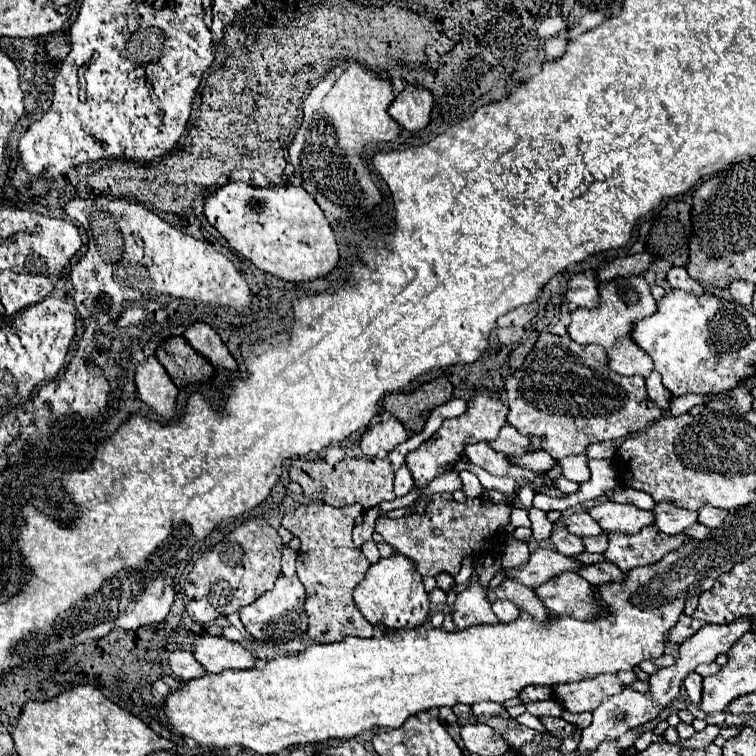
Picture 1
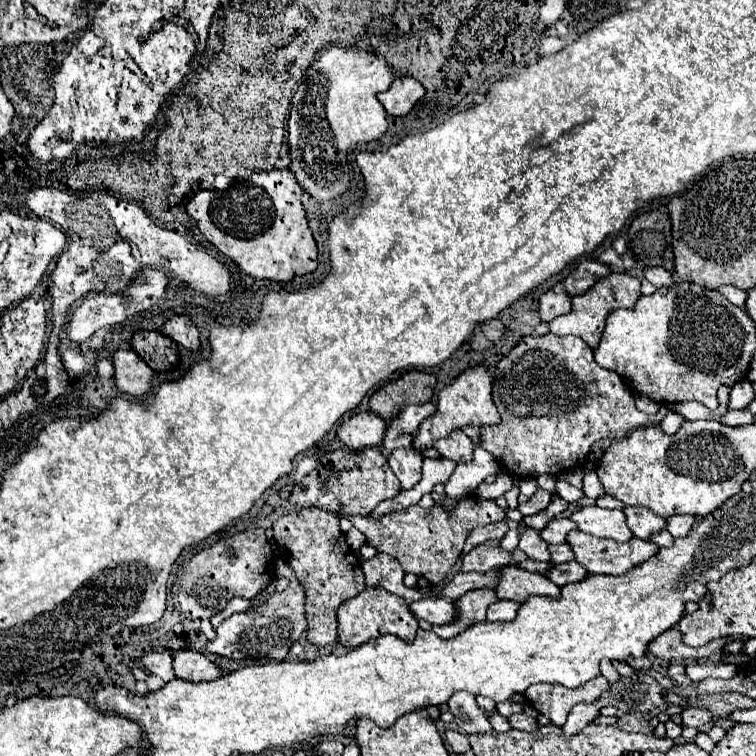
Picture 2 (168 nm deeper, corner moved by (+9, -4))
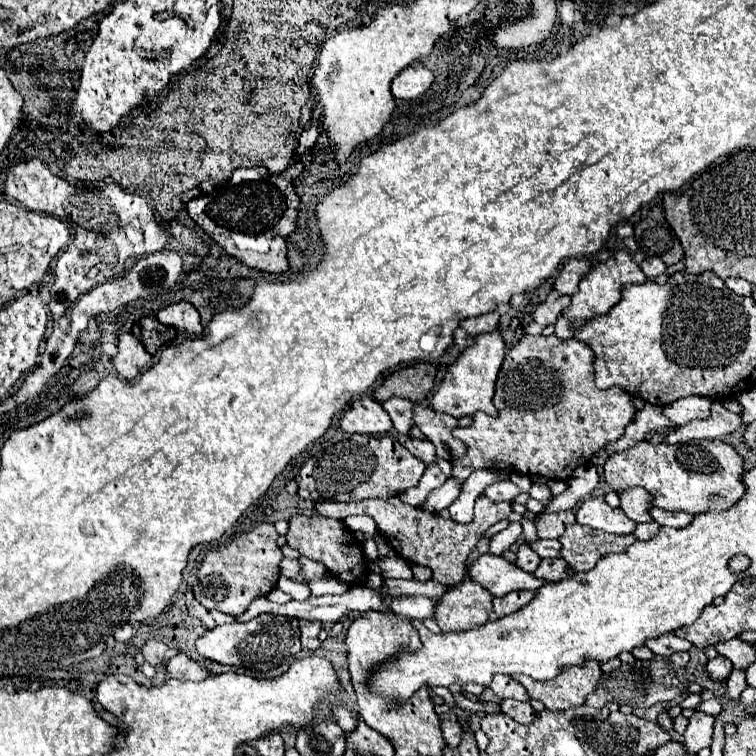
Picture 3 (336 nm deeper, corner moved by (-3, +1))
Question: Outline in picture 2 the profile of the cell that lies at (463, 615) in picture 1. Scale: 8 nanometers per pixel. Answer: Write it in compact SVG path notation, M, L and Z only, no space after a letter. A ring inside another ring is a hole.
M422 598L410 608L418 620L428 620L430 624L454 624L458 620L456 600L450 598Z

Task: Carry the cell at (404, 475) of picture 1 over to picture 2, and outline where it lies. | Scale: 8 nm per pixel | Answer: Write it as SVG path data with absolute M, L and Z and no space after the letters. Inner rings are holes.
M410 448L396 450L396 452L392 452L392 456L388 456L388 462L390 462L390 468L396 474L396 478L400 480L400 486L404 490L414 486L420 480L422 456L416 454L414 450L410 450Z

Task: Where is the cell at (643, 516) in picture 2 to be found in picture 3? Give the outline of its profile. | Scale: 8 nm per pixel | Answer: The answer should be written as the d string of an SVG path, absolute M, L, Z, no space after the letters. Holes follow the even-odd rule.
M630 487L624 491L616 491L616 495L620 497L620 509L632 521L636 521L636 523L652 521L652 517L648 515L648 509L652 507L648 503L648 491L644 491L642 487Z

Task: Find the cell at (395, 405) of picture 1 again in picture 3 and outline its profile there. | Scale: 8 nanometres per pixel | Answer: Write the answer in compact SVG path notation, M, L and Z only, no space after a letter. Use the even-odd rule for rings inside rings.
M422 361L388 375L384 383L374 389L374 399L382 403L390 397L402 397L420 403L426 399L426 393L432 389L434 379L436 379L436 367Z

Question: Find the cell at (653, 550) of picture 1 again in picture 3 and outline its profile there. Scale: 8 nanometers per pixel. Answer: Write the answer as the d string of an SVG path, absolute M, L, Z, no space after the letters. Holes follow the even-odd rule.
M574 523L566 527L558 541L562 545L560 557L568 563L570 571L590 571L600 557L608 553L624 553L636 539L632 535L610 535Z

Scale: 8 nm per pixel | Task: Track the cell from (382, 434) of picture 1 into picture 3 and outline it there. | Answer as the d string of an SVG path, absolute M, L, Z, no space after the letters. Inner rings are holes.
M356 397L352 403L344 409L340 417L340 427L346 433L366 433L366 435L392 435L394 427L388 419L388 413L382 409L382 405L372 397Z

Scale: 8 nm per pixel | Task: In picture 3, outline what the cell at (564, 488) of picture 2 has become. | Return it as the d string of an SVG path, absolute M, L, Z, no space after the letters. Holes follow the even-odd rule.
M696 439L684 445L650 445L648 441L640 441L638 445L612 455L604 465L604 479L614 491L624 487L644 487L650 493L652 507L666 511L686 511L690 515L698 515L710 509L724 509L730 507L732 501L738 501L744 495L742 473L742 457L736 453L736 449L728 443L708 439Z

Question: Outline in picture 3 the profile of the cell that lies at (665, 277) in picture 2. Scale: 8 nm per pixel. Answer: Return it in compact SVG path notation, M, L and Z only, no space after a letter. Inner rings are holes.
M650 257L650 259L644 259L640 263L640 269L644 271L646 279L654 279L654 277L658 277L658 275L662 275L666 271L666 265L664 265L664 261L660 257Z

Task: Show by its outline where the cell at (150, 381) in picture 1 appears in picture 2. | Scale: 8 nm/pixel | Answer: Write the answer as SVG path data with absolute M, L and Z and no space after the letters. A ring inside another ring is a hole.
M118 350L112 356L114 364L114 380L120 392L144 400L154 388L154 370L134 352L134 350Z

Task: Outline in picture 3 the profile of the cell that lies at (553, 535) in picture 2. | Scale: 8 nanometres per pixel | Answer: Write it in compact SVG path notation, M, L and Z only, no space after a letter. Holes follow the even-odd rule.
M558 511L558 513L540 513L536 517L536 535L540 539L558 539L564 533L564 527L576 523L574 511Z

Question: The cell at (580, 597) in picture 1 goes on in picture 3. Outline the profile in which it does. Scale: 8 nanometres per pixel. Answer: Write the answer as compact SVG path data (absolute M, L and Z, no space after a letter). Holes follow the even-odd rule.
M492 553L476 557L468 569L468 577L480 583L494 597L504 597L510 591L522 591L522 589L536 591L544 583L536 579L532 573L524 573L510 561Z

